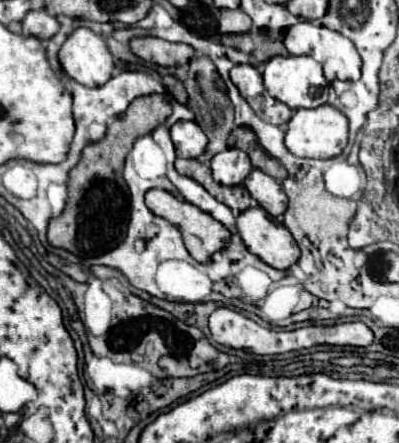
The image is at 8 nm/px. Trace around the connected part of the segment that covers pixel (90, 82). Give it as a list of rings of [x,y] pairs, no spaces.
[[[78,27],[64,41],[60,65],[68,77],[84,87],[104,85],[114,71],[114,59],[106,47],[106,39],[86,27]]]

